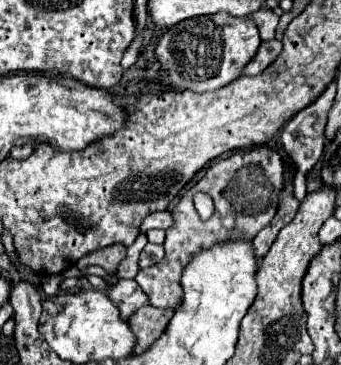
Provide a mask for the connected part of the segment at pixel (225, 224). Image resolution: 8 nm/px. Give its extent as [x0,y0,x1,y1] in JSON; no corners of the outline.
[135,147,285,309]

